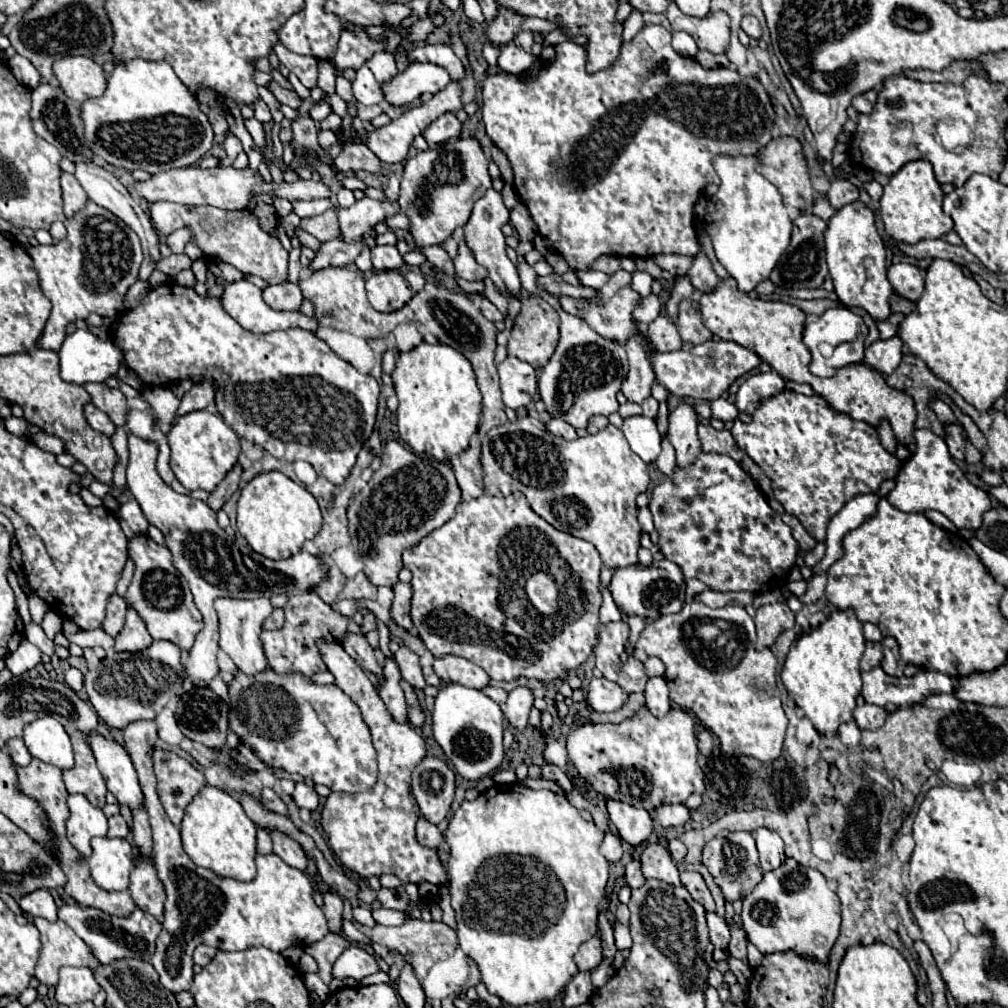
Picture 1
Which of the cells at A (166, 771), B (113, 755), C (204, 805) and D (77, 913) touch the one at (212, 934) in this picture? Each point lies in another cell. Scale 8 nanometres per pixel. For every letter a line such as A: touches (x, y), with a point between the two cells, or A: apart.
A: touches (158, 792)
B: touches (134, 769)
C: touches (211, 869)
D: touches (155, 942)

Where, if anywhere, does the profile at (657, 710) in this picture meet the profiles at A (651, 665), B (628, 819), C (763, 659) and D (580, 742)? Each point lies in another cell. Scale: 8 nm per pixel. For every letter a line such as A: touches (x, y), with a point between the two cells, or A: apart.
A: touches (656, 676)
B: apart
C: touches (668, 691)
D: touches (655, 715)

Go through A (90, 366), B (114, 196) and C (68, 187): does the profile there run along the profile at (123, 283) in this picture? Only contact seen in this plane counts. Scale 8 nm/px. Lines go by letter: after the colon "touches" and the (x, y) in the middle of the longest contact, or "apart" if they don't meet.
A: touches (62, 343)
B: touches (128, 227)
C: touches (79, 211)

